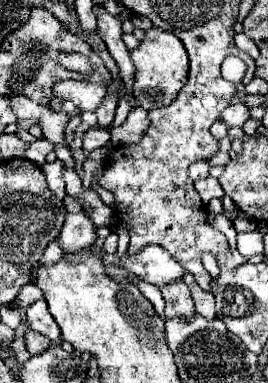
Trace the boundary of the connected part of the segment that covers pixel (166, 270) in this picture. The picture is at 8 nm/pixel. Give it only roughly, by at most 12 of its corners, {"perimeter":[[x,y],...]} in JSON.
{"perimeter":[[148,244],[136,254],[104,254],[156,286],[178,280],[184,268],[164,248]]}

